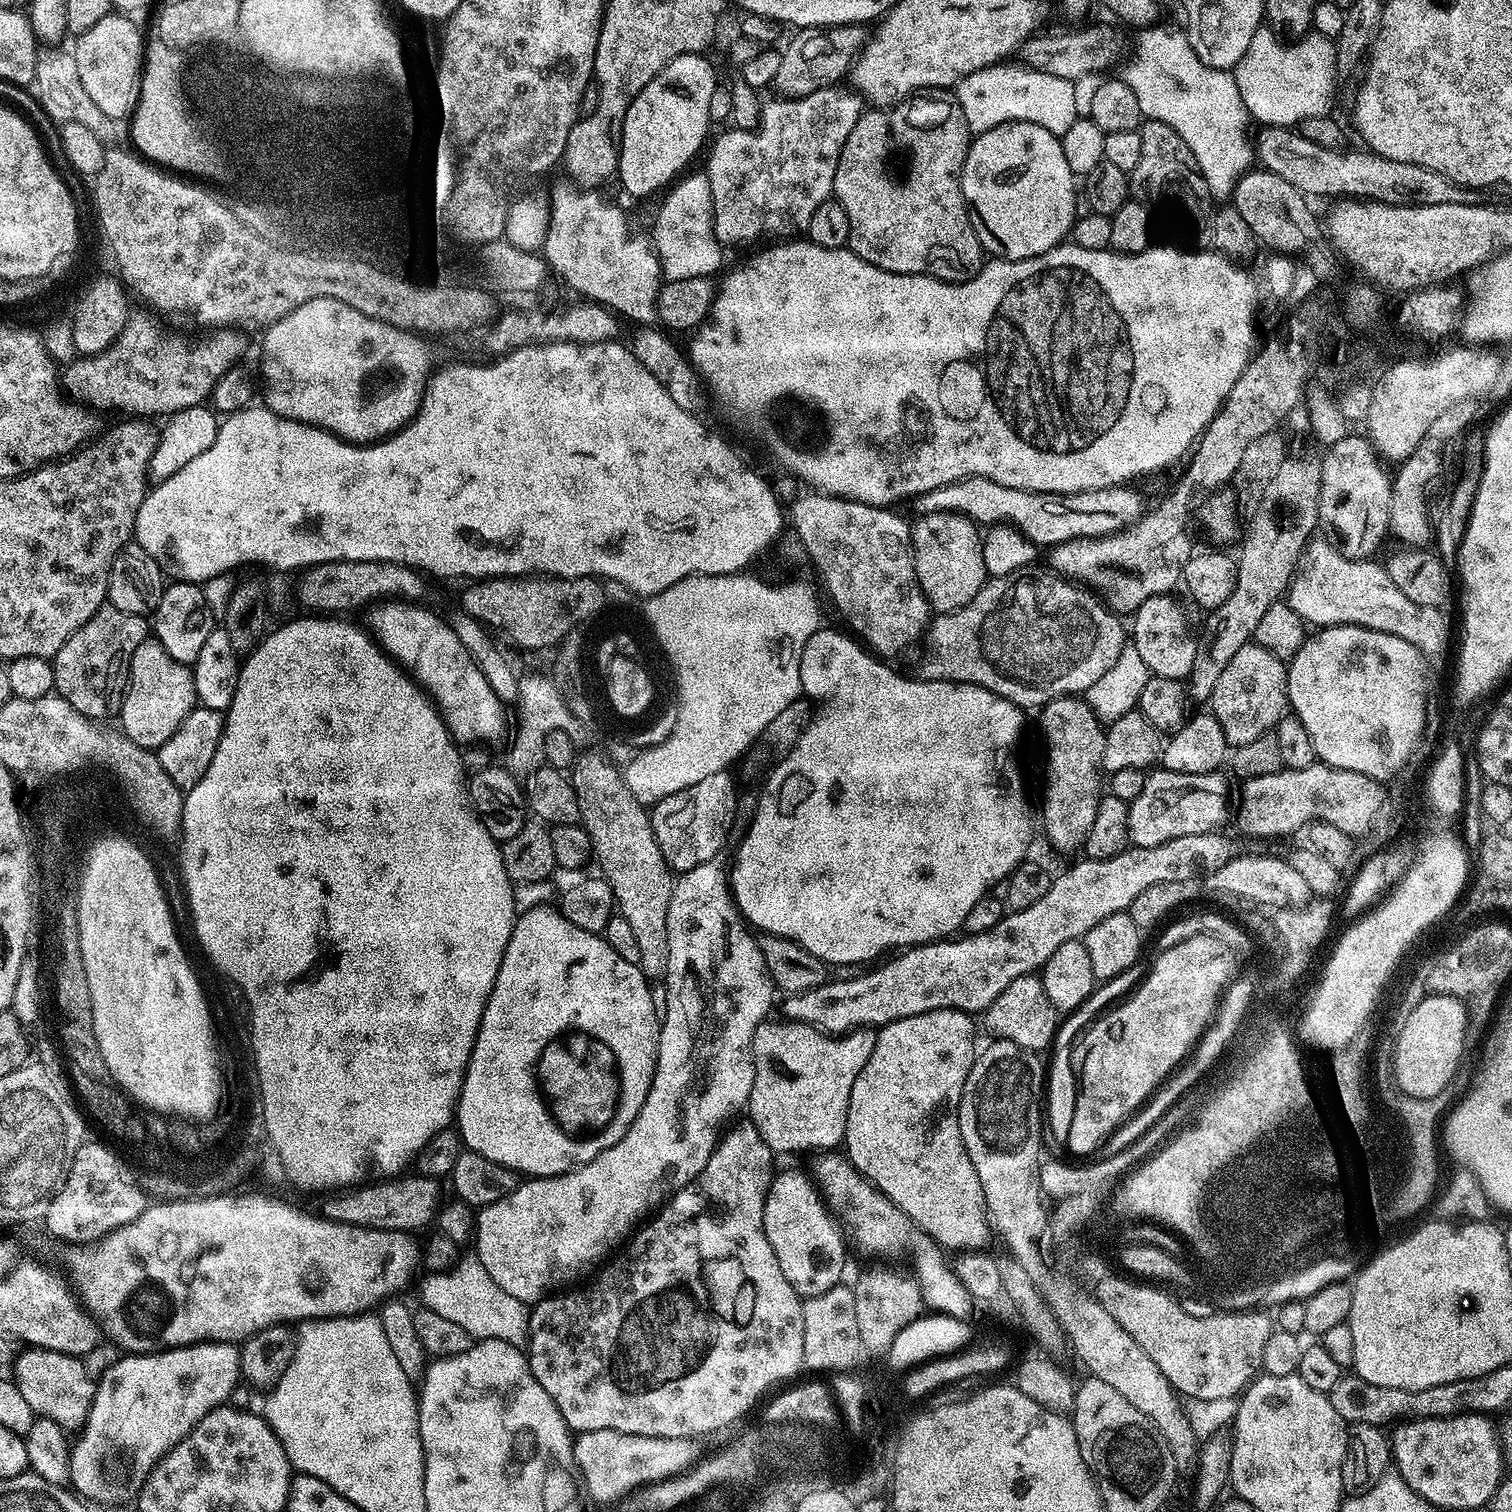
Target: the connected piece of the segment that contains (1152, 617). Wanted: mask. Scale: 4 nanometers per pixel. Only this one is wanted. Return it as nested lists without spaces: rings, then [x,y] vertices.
[[[1175,595],[1147,598],[1134,612],[1130,620],[1130,644],[1138,650],[1138,658],[1146,662],[1149,673],[1162,678],[1187,681],[1190,666],[1194,666],[1194,654],[1198,647],[1197,633],[1192,633],[1192,620],[1188,612],[1175,600]]]

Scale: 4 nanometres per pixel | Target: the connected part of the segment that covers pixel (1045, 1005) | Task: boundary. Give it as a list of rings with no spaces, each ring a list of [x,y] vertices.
[[[1039,975],[1023,976],[1022,978],[1014,978],[1014,982],[1010,982],[1010,986],[1006,986],[1006,990],[1002,990],[1002,994],[998,994],[998,998],[994,998],[994,1002],[983,1013],[982,1024],[989,1028],[991,1034],[997,1040],[1009,1040],[1026,1049],[1027,1052],[1037,1054],[1043,1053],[1043,1048],[1047,1049],[1053,1043],[1058,1027],[1058,1013],[1056,1007],[1050,1002],[1050,998],[1044,989],[1043,979]]]

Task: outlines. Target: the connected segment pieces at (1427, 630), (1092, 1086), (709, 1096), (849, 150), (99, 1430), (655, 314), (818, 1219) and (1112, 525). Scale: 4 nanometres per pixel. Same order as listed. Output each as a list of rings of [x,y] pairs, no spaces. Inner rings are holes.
[[[1319,538],[1313,539],[1304,549],[1297,570],[1292,575],[1292,581],[1288,584],[1286,603],[1309,625],[1358,624],[1375,632],[1394,634],[1410,642],[1410,646],[1423,652],[1425,657],[1432,658],[1438,655],[1448,644],[1448,620],[1443,616],[1445,613],[1434,606],[1418,606],[1418,602],[1410,602],[1410,598],[1406,598],[1406,594],[1402,594],[1402,590],[1394,586],[1387,567],[1383,563],[1375,564],[1376,562],[1372,558],[1351,560],[1338,551],[1335,543],[1328,541],[1327,544]]]
[[[1195,936],[1186,942],[1180,942],[1178,946],[1163,949],[1159,955],[1160,957],[1153,962],[1152,969],[1147,969],[1135,991],[1123,1002],[1105,1011],[1079,1037],[1075,1045],[1078,1087],[1066,1148],[1076,1156],[1095,1153],[1100,1145],[1184,1063],[1185,1057],[1195,1048],[1197,1041],[1213,1020],[1217,1004],[1222,1000],[1234,976],[1233,949],[1222,946],[1209,936]]]
[[[714,859],[702,866],[694,866],[694,870],[679,873],[678,879],[675,881],[672,890],[672,905],[669,906],[666,914],[670,962],[667,972],[662,977],[662,982],[666,986],[666,1010],[662,1013],[660,1035],[656,1045],[656,1069],[652,1085],[646,1094],[646,1102],[642,1102],[642,1110],[638,1110],[638,1118],[634,1118],[630,1130],[626,1130],[624,1137],[614,1146],[610,1146],[610,1150],[598,1154],[598,1158],[594,1158],[589,1164],[583,1164],[581,1168],[574,1168],[572,1171],[564,1173],[563,1176],[525,1179],[523,1182],[517,1183],[516,1187],[507,1194],[501,1195],[504,1196],[501,1200],[500,1197],[493,1199],[492,1203],[475,1213],[474,1245],[476,1244],[476,1249],[474,1249],[474,1255],[476,1259],[482,1262],[482,1266],[486,1268],[486,1274],[490,1274],[490,1278],[494,1278],[494,1282],[498,1282],[498,1286],[502,1286],[502,1290],[506,1290],[506,1294],[518,1298],[526,1306],[537,1304],[545,1296],[551,1296],[575,1285],[577,1283],[575,1280],[579,1276],[584,1276],[592,1267],[594,1267],[593,1269],[597,1267],[596,1260],[603,1261],[605,1259],[603,1256],[620,1239],[623,1241],[629,1235],[628,1228],[635,1229],[645,1217],[655,1213],[681,1188],[685,1188],[692,1180],[696,1180],[698,1174],[702,1174],[706,1162],[710,1162],[717,1144],[720,1143],[721,1135],[729,1123],[727,1120],[735,1112],[743,1113],[745,1111],[750,1098],[750,1090],[754,1086],[754,1062],[752,1061],[754,1034],[758,1030],[758,1026],[769,1019],[768,1011],[772,1008],[774,985],[766,970],[759,939],[741,916],[740,911],[736,909],[730,889],[729,873],[726,871],[725,865],[723,868],[720,863],[719,859]]]
[[[948,90],[913,94],[891,106],[876,106],[858,118],[834,174],[834,198],[850,218],[847,247],[858,258],[903,276],[935,276],[938,280],[973,280],[984,269],[986,253],[968,213],[960,175],[966,162],[970,133],[966,114]]]
[[[205,1342],[203,1344],[188,1344],[185,1348],[170,1348],[167,1352],[145,1352],[143,1354],[124,1354],[121,1360],[116,1360],[101,1376],[96,1380],[96,1393],[92,1399],[92,1405],[88,1411],[83,1427],[79,1429],[78,1435],[75,1437],[74,1443],[71,1445],[68,1453],[68,1465],[70,1466],[70,1474],[68,1479],[71,1487],[85,1501],[96,1504],[124,1504],[127,1500],[135,1501],[140,1494],[140,1487],[146,1482],[146,1478],[152,1473],[157,1462],[167,1454],[173,1446],[178,1442],[182,1442],[182,1438],[186,1438],[192,1433],[192,1428],[202,1422],[202,1418],[206,1418],[206,1414],[210,1414],[214,1409],[221,1407],[231,1397],[232,1391],[238,1386],[241,1379],[240,1374],[240,1349],[236,1344],[218,1344],[215,1342]]]
[[[560,184],[548,200],[548,230],[542,254],[549,269],[574,290],[593,303],[603,304],[621,317],[628,317],[636,324],[653,325],[659,319],[658,301],[664,285],[660,257],[654,241],[647,231],[636,230],[627,214],[599,189],[585,189],[579,185]]]
[[[788,1168],[773,1175],[764,1203],[764,1233],[774,1258],[778,1258],[778,1266],[782,1266],[782,1274],[786,1274],[786,1282],[794,1286],[800,1297],[826,1294],[826,1290],[841,1283],[845,1233],[834,1219],[817,1181],[806,1173]]]
[[[968,476],[941,488],[924,492],[911,501],[921,517],[936,512],[956,512],[977,526],[1007,526],[1022,533],[1035,546],[1068,543],[1074,539],[1114,536],[1131,529],[1145,515],[1144,500],[1132,486],[1099,488],[1094,492],[1027,492],[1002,486],[990,478]]]

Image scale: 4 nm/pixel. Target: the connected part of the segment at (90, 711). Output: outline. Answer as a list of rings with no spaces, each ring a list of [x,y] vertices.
[[[105,603],[104,607],[99,608],[94,614],[94,618],[90,618],[86,626],[79,628],[68,639],[66,646],[62,646],[62,650],[58,650],[58,654],[52,657],[55,691],[63,700],[70,702],[70,706],[74,706],[78,714],[87,716],[93,722],[104,722],[107,716],[115,717],[124,701],[124,693],[128,686],[128,671],[130,662],[134,658],[134,650],[138,650],[141,642],[149,639],[149,636],[150,624],[145,617],[138,614],[126,614],[113,604]]]

